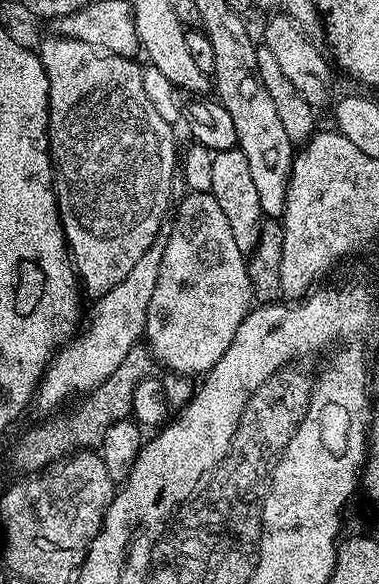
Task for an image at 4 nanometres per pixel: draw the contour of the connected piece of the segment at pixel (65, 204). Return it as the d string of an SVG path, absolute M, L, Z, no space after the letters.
M57 36L53 40L45 40L39 47L39 55L43 62L43 70L47 74L49 87L49 157L53 163L53 189L57 192L57 209L61 215L61 225L65 231L65 242L72 259L80 287L84 295L96 298L107 294L111 286L119 286L123 278L147 254L147 246L155 242L157 232L166 223L165 211L169 208L169 199L173 196L173 172L179 168L179 148L173 141L174 125L163 122L163 117L155 106L151 106L151 98L147 98L147 90L143 90L142 65L136 59L127 56L116 56L110 52L91 46L87 42L79 42L75 38Z

